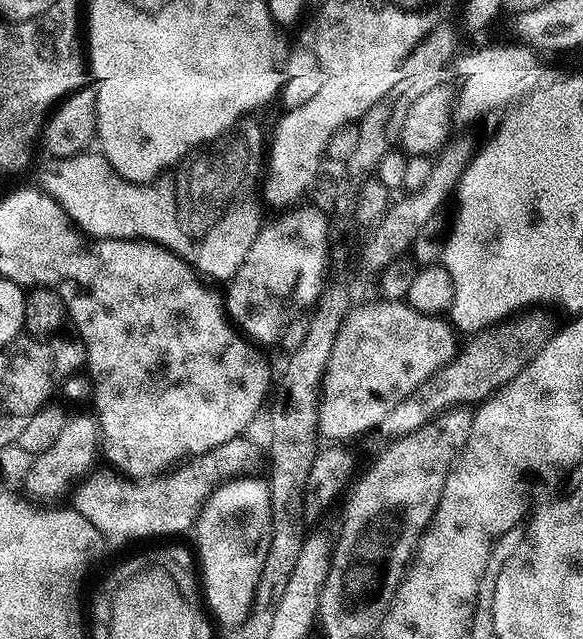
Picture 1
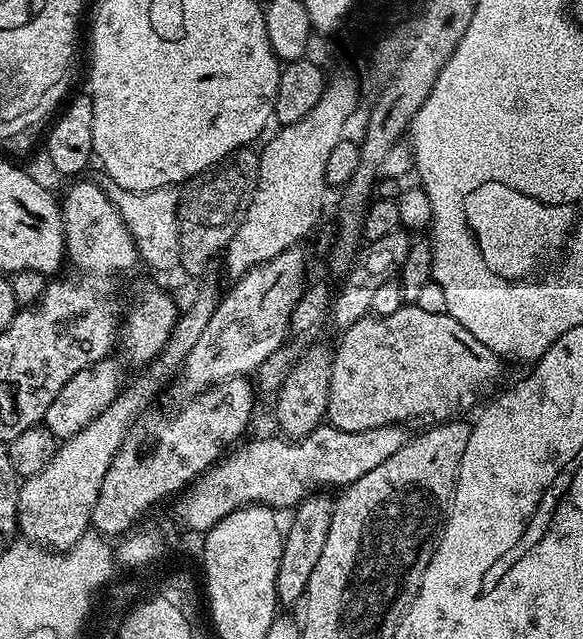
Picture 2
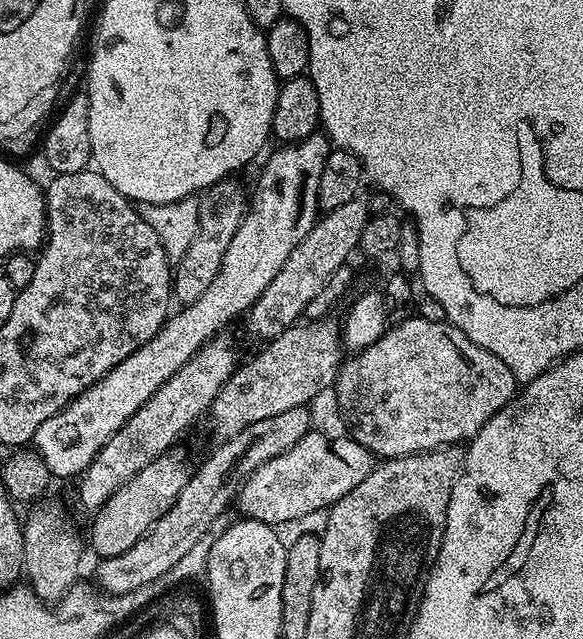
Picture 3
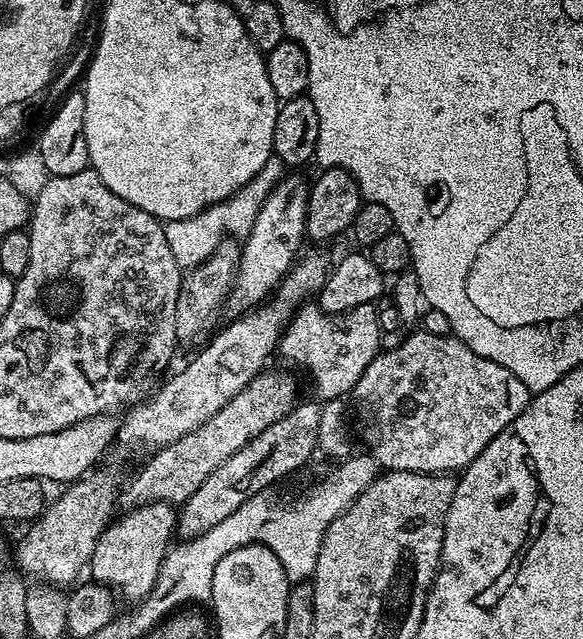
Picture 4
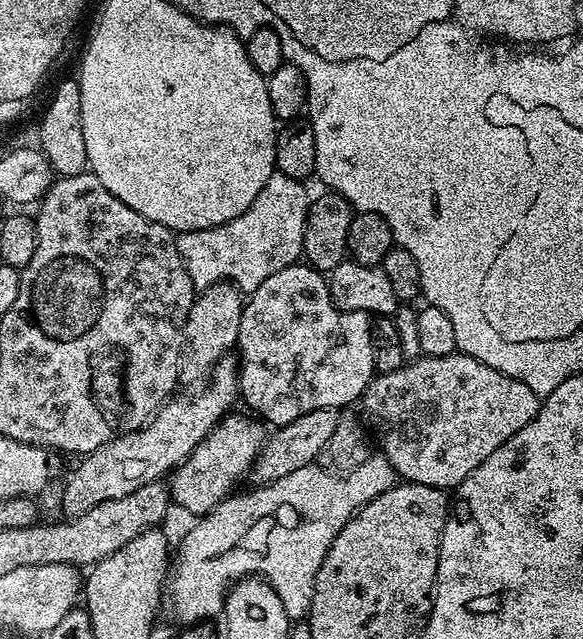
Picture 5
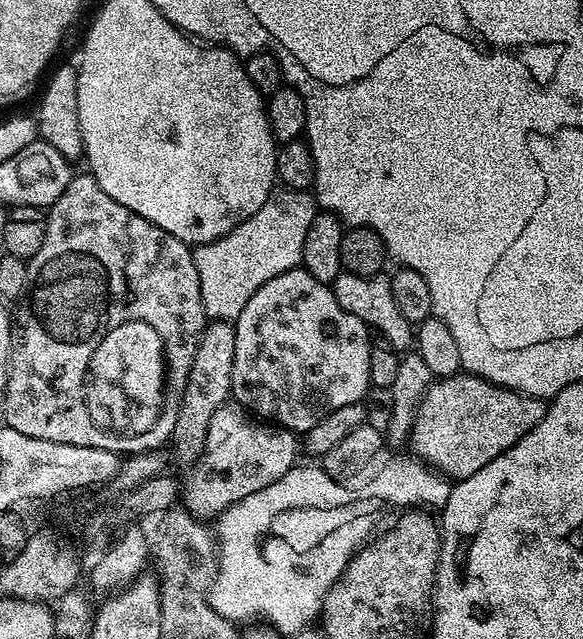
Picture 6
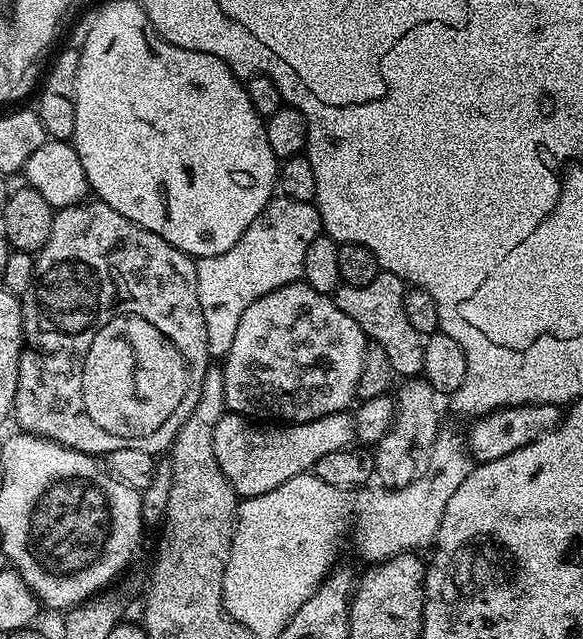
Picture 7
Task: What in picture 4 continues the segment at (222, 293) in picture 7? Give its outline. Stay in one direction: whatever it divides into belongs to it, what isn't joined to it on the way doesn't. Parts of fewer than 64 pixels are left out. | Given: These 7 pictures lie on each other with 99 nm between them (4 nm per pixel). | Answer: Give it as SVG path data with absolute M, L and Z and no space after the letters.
M274 154L268 159L266 166L262 166L262 170L258 170L258 174L254 174L254 178L250 178L250 182L246 182L246 186L242 186L230 199L212 204L190 218L167 221L164 224L164 233L166 242L170 242L170 250L174 253L174 262L178 262L181 270L196 268L202 262L206 262L206 258L210 258L214 250L218 250L223 240L248 236L266 198L285 175L286 165Z

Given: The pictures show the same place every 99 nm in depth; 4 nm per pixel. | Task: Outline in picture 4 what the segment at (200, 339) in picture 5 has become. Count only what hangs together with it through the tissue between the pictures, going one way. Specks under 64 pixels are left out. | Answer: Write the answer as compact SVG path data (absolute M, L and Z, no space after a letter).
M235 239L223 240L218 250L214 250L214 254L206 258L206 262L183 273L178 294L178 310L174 310L176 338L181 345L199 345L200 336L207 337L217 327L216 311L219 308L221 311L227 305L228 295L236 283L236 269L240 267L240 249L241 245Z

